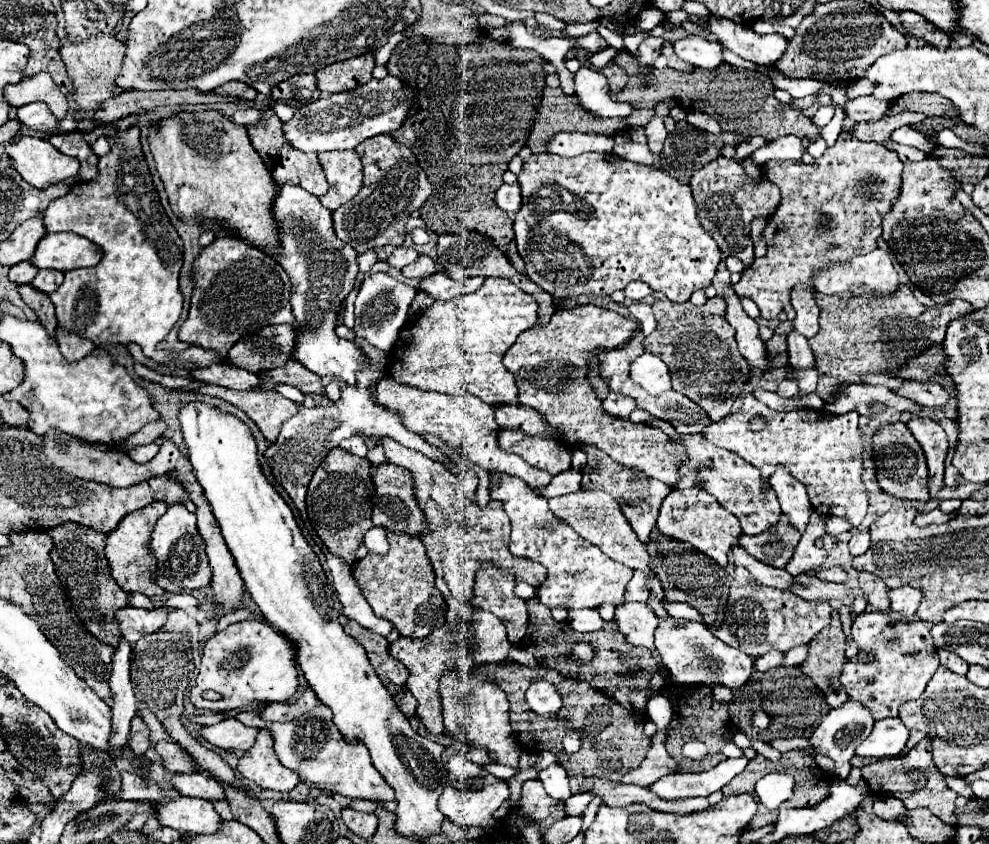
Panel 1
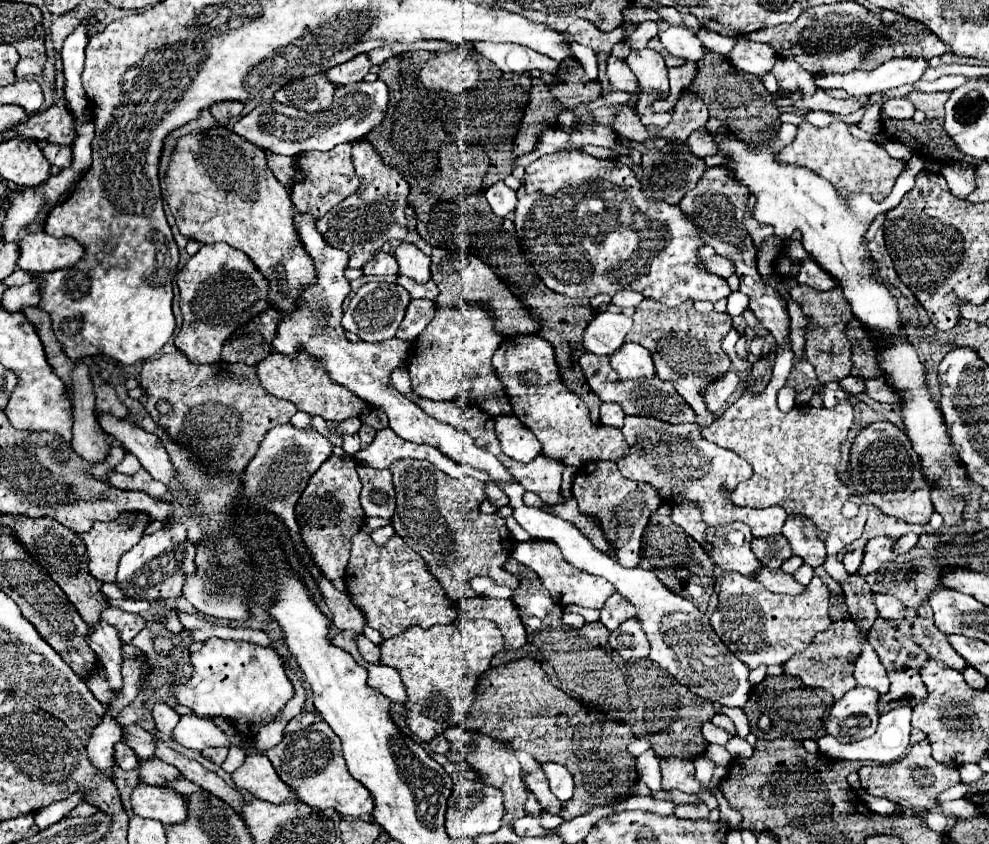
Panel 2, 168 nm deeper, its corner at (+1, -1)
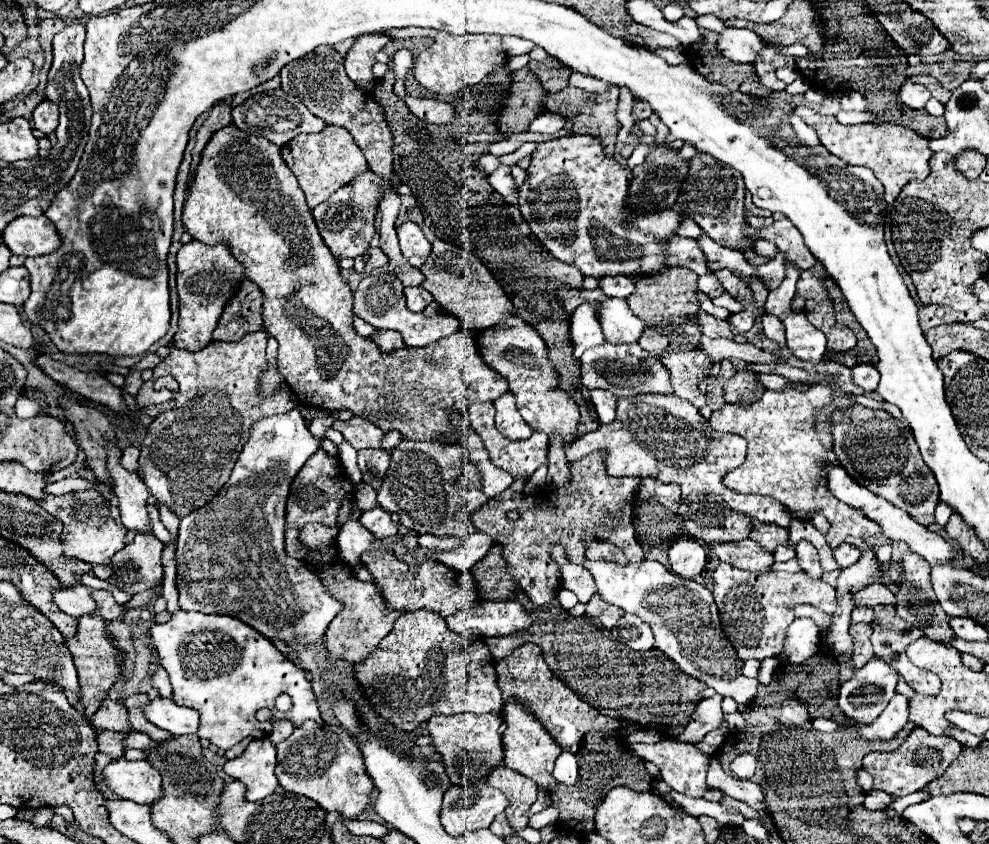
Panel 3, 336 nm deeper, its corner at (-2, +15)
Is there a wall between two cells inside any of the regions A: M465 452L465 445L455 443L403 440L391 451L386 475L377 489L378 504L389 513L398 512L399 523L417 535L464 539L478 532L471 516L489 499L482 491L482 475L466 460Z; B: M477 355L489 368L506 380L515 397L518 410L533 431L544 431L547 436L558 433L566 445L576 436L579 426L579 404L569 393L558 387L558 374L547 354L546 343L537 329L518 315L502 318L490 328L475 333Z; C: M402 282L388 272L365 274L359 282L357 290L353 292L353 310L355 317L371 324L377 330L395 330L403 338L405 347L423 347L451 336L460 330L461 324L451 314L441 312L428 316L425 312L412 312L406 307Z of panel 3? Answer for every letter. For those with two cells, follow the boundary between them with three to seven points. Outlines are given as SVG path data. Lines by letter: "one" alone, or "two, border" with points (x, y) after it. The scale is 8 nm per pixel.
A: one
B: one
C: one

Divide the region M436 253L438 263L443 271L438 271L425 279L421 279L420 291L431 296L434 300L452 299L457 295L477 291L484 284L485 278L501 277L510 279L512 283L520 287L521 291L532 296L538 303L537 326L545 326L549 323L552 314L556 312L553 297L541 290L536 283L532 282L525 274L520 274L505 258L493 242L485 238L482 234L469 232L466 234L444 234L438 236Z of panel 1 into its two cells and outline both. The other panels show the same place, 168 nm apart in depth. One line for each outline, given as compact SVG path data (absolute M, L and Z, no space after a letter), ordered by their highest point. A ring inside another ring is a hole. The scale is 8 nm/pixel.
M469 232L466 234L444 234L438 236L436 253L438 254L438 263L442 267L445 275L449 278L456 279L456 281L463 282L469 278L492 278L501 277L510 279L512 283L520 287L521 291L532 296L536 303L538 303L537 326L545 326L549 323L552 314L556 312L553 297L541 290L536 283L532 282L525 274L520 274L505 258L493 242L485 238L482 234L476 232Z
M438 271L425 279L421 279L420 291L431 296L434 300L452 299L457 295L477 291L484 284L485 278L469 278L460 282L449 278L443 271Z

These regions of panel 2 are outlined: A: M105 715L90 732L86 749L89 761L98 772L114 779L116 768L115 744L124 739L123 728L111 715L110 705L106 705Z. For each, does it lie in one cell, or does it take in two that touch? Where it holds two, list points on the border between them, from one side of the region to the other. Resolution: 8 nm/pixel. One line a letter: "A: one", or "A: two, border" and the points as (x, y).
A: one

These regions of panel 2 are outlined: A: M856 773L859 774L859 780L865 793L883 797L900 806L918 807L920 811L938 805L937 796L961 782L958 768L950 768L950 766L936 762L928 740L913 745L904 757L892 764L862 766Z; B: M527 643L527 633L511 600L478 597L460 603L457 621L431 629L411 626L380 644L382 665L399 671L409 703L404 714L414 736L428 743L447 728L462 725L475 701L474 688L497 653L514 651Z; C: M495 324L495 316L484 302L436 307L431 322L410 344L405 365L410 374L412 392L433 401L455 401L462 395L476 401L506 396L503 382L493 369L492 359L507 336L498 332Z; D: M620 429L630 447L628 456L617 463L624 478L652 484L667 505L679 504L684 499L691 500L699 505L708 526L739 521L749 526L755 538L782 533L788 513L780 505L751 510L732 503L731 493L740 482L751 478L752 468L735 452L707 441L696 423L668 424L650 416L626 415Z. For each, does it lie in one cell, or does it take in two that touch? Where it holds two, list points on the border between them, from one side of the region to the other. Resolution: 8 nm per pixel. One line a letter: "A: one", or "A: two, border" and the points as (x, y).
A: one
B: two, border (457, 621), (475, 618), (491, 620), (502, 635), (505, 650)
C: one
D: one

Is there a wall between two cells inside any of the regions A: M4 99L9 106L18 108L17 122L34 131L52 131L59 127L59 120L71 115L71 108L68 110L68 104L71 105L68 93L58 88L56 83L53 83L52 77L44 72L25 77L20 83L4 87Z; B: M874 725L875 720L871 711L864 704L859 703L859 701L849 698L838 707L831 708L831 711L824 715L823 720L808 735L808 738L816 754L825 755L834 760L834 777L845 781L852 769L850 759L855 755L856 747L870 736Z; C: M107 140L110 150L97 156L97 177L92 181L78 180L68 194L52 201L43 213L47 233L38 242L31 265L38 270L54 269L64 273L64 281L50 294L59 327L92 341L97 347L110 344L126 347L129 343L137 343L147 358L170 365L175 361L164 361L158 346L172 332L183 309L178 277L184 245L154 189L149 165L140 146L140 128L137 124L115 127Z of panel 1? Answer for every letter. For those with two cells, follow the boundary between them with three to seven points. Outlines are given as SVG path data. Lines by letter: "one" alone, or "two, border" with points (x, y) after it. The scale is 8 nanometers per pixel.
A: two, border (18, 108), (28, 102), (40, 101), (58, 120)
B: one
C: two, border (47, 232), (75, 232), (85, 236), (101, 251), (101, 257), (92, 266), (63, 272)

